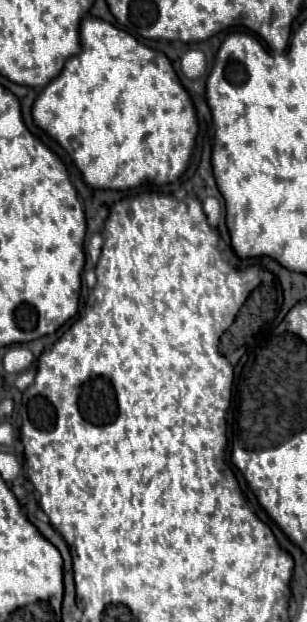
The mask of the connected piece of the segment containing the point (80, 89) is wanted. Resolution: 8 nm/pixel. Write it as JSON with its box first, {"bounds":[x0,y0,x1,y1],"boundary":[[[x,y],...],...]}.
{"bounds":[33,17,199,191],"boundary":[[[97,17],[83,19],[83,23],[81,23],[81,51],[75,57],[67,59],[63,71],[37,97],[37,101],[33,105],[33,119],[49,137],[53,137],[73,157],[73,161],[77,163],[79,171],[83,173],[87,185],[91,185],[95,189],[121,189],[121,191],[123,189],[133,189],[133,187],[139,187],[139,185],[165,185],[165,183],[177,181],[181,177],[181,173],[185,171],[187,163],[189,163],[191,151],[195,147],[195,137],[197,137],[197,131],[199,131],[193,99],[187,93],[187,89],[181,85],[181,81],[179,81],[171,61],[167,59],[167,55],[139,43],[127,31],[123,31],[123,29],[103,21],[103,19],[97,19]]]}

